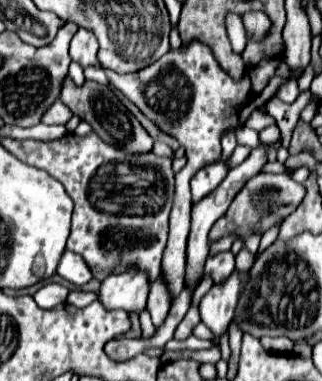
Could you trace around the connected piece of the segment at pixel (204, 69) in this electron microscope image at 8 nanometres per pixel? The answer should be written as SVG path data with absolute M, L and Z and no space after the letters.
M193 41L187 49L165 53L159 61L155 61L155 65L149 65L141 71L127 75L119 75L113 71L105 73L113 87L123 91L123 95L129 97L151 121L155 121L165 133L177 137L177 141L185 147L187 165L175 177L177 187L169 221L171 231L163 255L163 275L171 289L171 295L177 297L183 291L185 249L191 221L191 177L205 163L221 159L221 133L241 127L251 111L265 105L285 81L297 79L299 75L295 75L281 59L265 59L255 69L249 69L241 81L233 81L227 73L223 73L211 49L199 41Z

